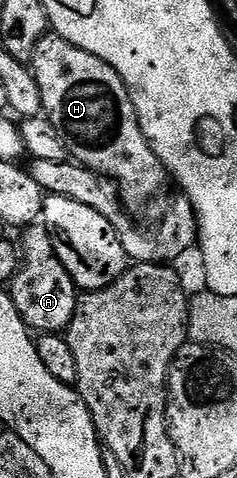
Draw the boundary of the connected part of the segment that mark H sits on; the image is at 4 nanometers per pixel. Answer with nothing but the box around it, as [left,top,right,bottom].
[32,34,168,214]

